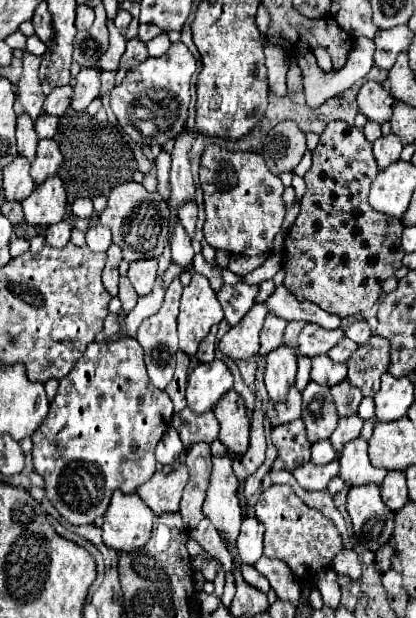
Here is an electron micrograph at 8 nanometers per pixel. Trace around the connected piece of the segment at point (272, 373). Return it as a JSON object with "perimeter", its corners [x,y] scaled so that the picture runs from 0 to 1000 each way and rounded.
{"perimeter":[[[675,557],[656,573],[642,573],[637,625],[651,650],[675,650],[709,618],[714,602],[714,566]]]}

